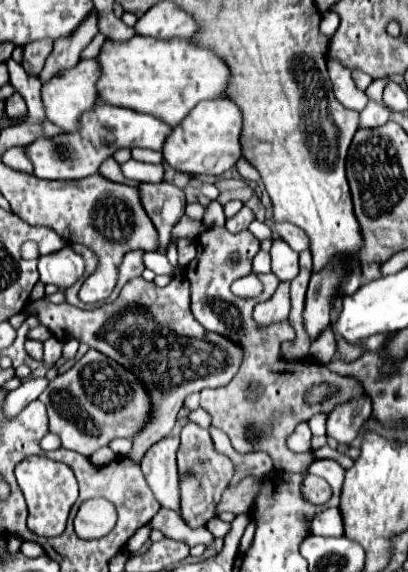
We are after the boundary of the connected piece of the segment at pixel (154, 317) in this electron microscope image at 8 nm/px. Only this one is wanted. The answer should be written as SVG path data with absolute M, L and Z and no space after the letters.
M135 277L125 283L121 295L113 303L91 311L83 311L67 303L43 303L37 313L39 323L45 325L57 339L59 333L67 339L69 331L71 337L115 359L147 383L151 399L155 399L155 423L151 423L151 427L133 441L133 449L127 457L137 463L153 443L173 431L177 413L189 393L205 387L225 387L235 377L241 363L239 347L233 347L233 343L221 335L205 331L191 315L189 305L189 281L185 277L175 277L163 289L153 281Z

